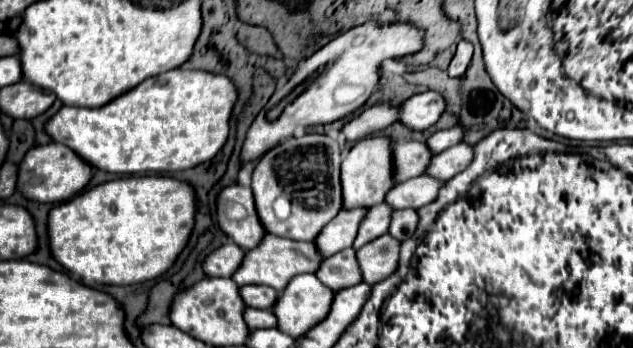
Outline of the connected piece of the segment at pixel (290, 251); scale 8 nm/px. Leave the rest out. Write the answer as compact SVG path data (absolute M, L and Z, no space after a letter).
M267 234L255 250L247 252L243 264L233 274L233 280L239 286L265 284L265 286L275 288L277 292L283 292L293 276L297 276L297 274L315 274L321 268L323 260L325 260L323 254L317 250L317 246L313 242L297 242L297 240L281 238L281 236L275 236L275 234Z

